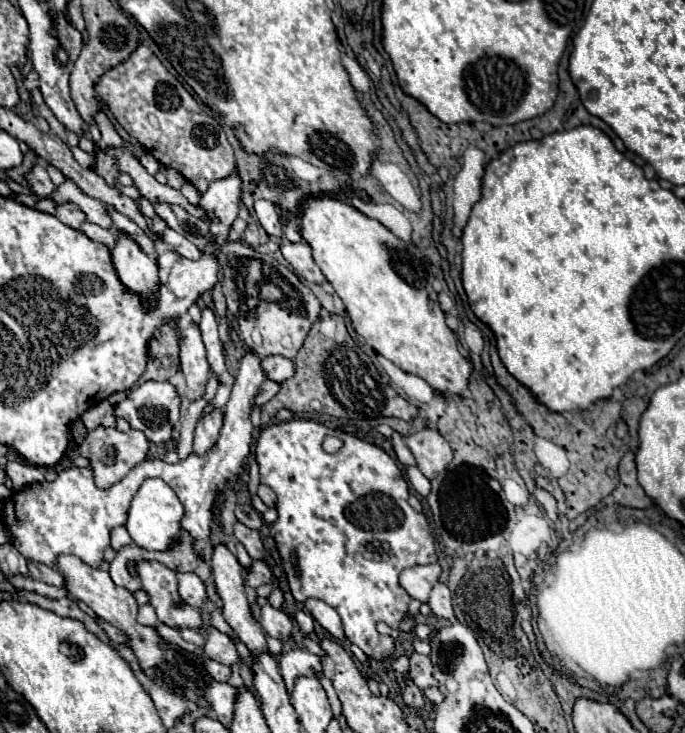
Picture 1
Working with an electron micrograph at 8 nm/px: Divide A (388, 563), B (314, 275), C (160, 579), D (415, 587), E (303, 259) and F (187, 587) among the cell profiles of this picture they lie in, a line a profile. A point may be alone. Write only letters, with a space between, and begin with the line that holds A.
A
B E
C
D
F

